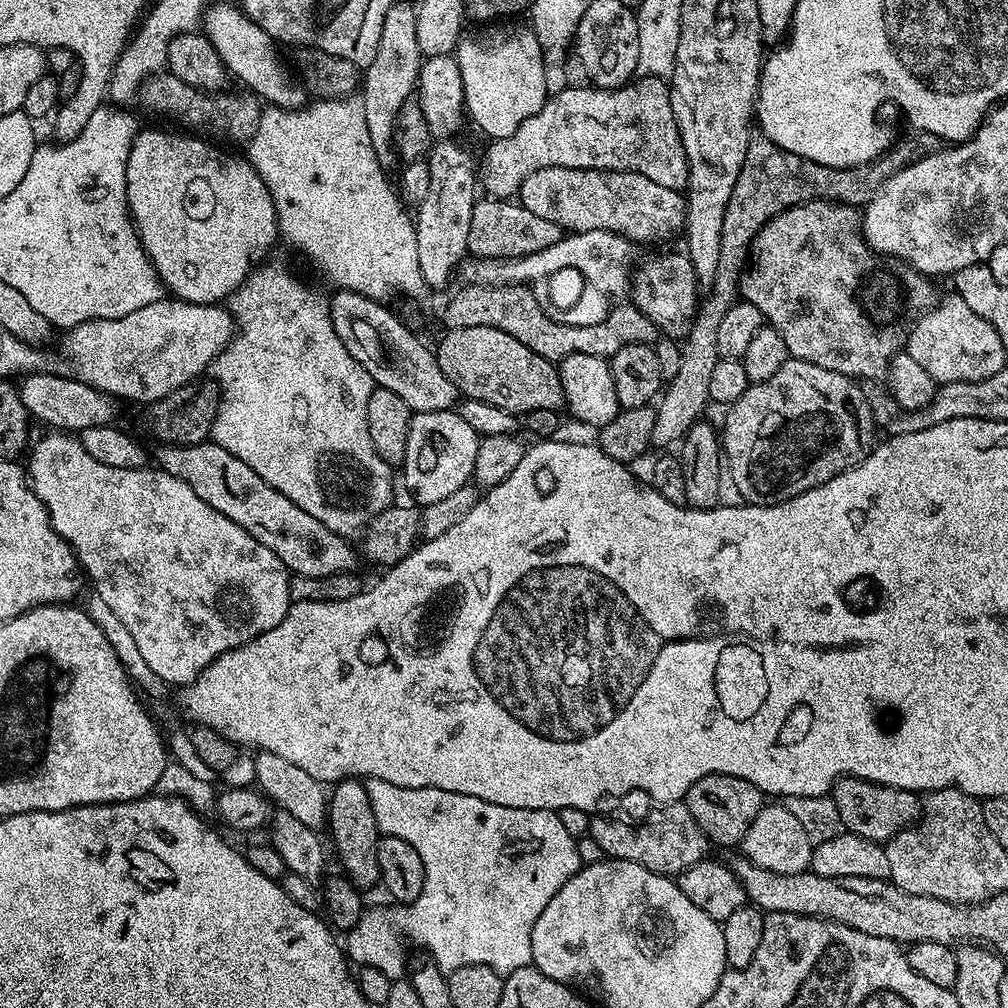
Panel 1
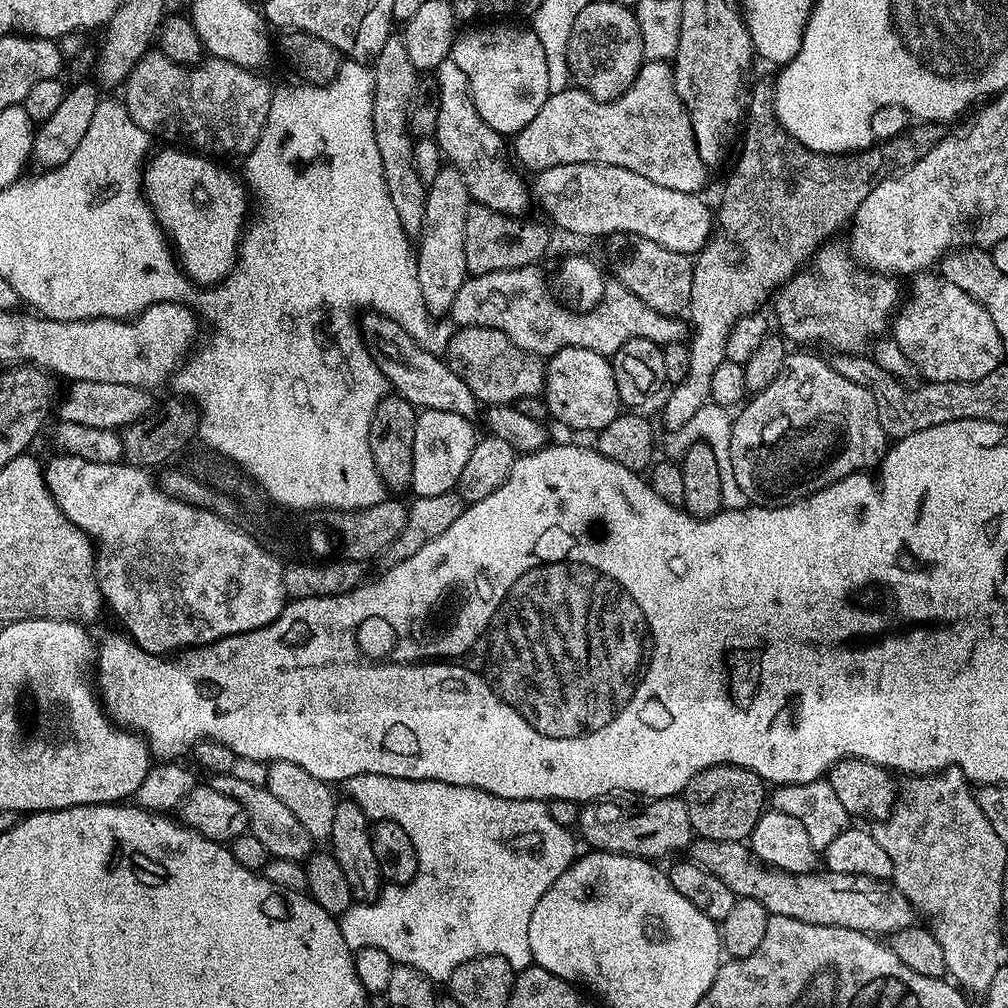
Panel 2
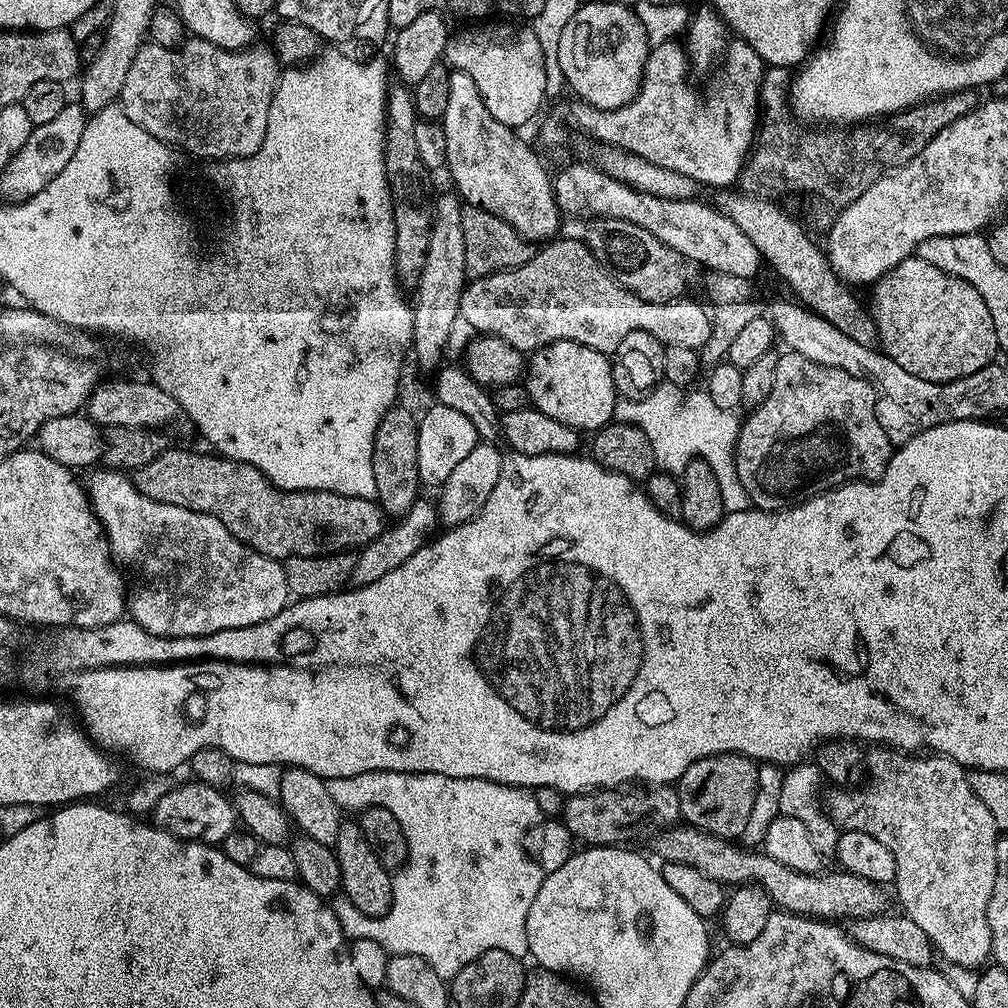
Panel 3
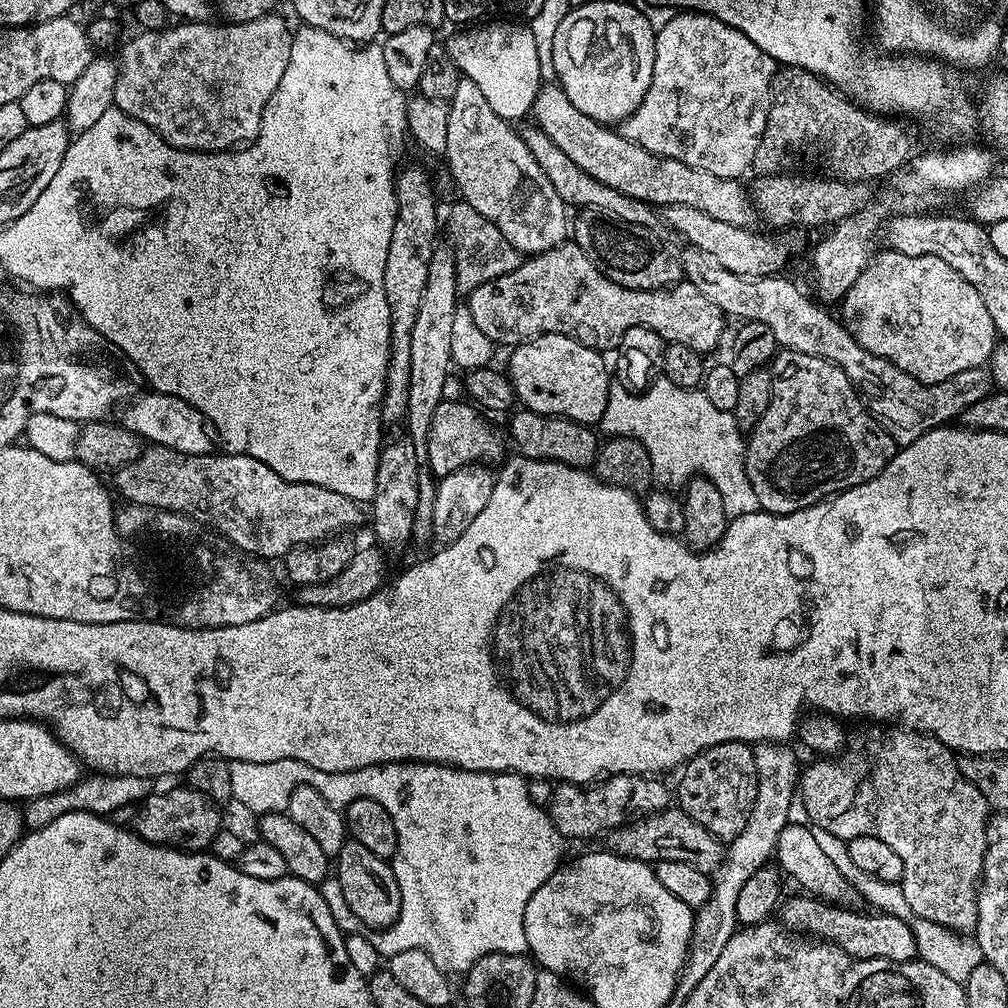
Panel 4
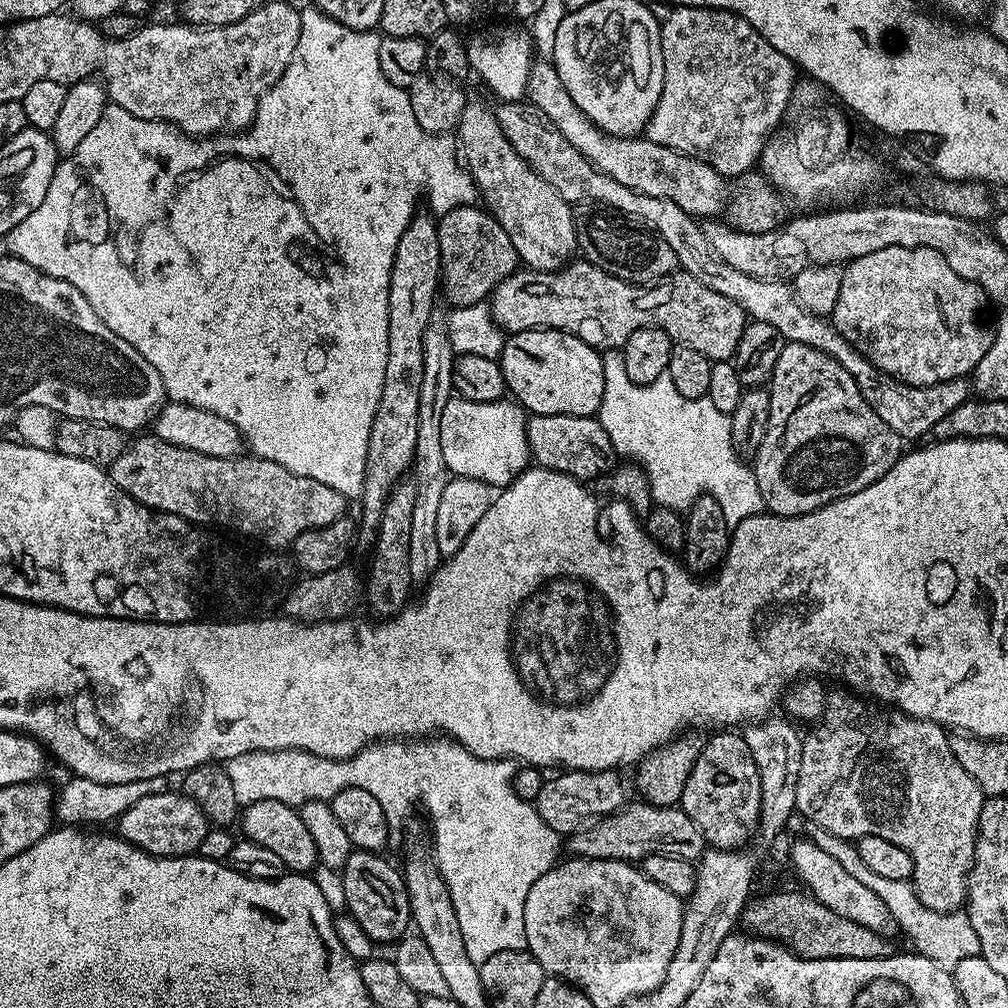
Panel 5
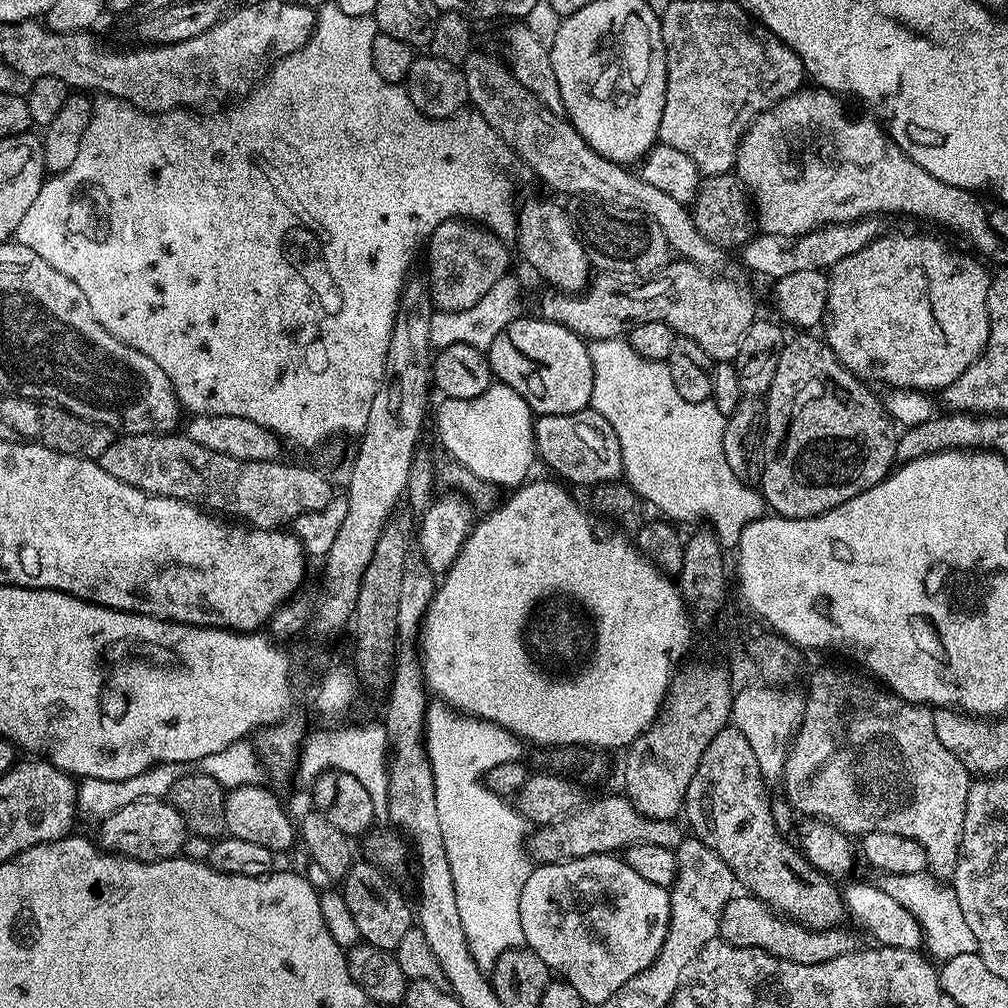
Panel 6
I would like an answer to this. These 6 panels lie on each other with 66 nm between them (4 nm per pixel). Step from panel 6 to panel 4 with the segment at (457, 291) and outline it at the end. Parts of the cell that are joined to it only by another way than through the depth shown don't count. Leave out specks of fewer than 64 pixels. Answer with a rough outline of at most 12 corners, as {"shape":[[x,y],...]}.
{"shape":[[474,206],[446,216],[461,294],[518,270],[522,254]]}

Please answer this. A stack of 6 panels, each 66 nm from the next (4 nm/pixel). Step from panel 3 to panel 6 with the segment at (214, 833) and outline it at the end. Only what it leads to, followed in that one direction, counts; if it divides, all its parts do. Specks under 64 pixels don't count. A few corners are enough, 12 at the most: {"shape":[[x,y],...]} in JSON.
{"shape":[[158,796],[102,821],[103,851],[131,860],[179,857],[190,835]]}

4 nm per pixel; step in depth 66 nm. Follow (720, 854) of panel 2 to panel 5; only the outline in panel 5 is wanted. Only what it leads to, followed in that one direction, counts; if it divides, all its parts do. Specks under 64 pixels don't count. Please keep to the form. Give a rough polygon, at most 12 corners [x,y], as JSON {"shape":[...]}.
{"shape":[[629,802],[571,833],[573,857],[699,861],[702,830],[679,806]]}

